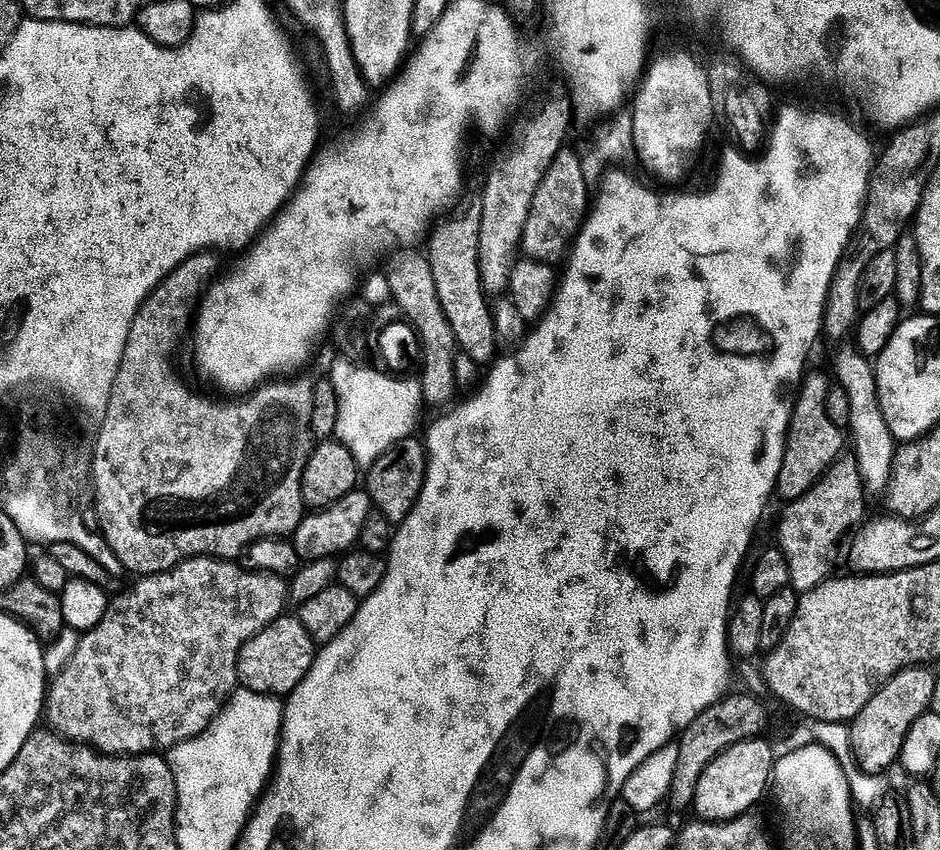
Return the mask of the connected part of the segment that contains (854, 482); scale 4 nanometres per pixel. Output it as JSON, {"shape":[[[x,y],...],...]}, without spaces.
{"shape":[[[840,455],[815,483],[806,494],[787,505],[788,509],[780,520],[778,547],[790,566],[791,587],[800,594],[814,590],[833,575],[836,546],[844,535],[847,537],[865,519],[866,489],[855,455]]]}

